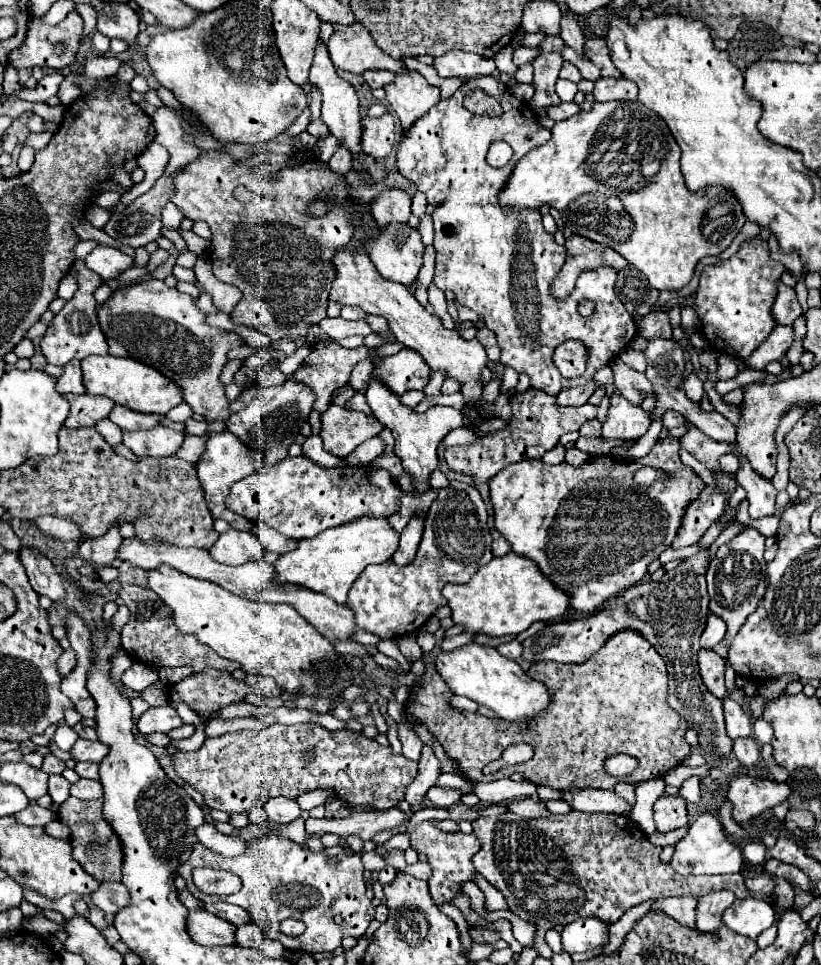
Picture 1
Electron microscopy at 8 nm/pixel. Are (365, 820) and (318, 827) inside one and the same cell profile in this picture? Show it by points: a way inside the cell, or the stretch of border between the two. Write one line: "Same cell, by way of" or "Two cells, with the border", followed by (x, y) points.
Same cell, by way of (341, 828)

